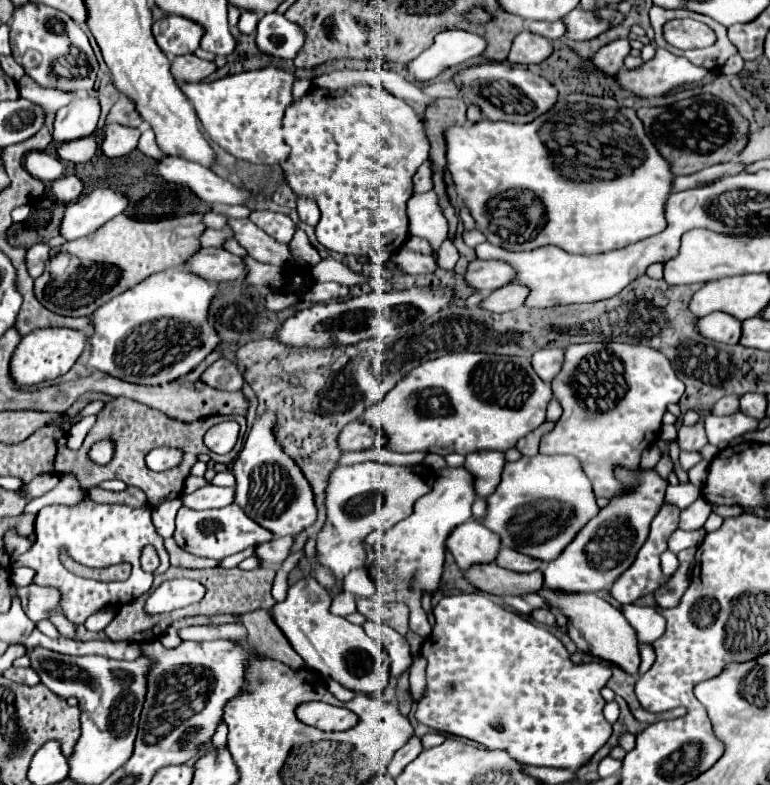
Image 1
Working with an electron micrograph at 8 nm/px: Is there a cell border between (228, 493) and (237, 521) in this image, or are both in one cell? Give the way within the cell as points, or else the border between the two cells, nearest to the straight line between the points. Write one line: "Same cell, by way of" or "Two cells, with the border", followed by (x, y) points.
Two cells, with the border (183, 506), (191, 508), (192, 510), (200, 511), (224, 508), (224, 506), (229, 506), (230, 504), (234, 503)

